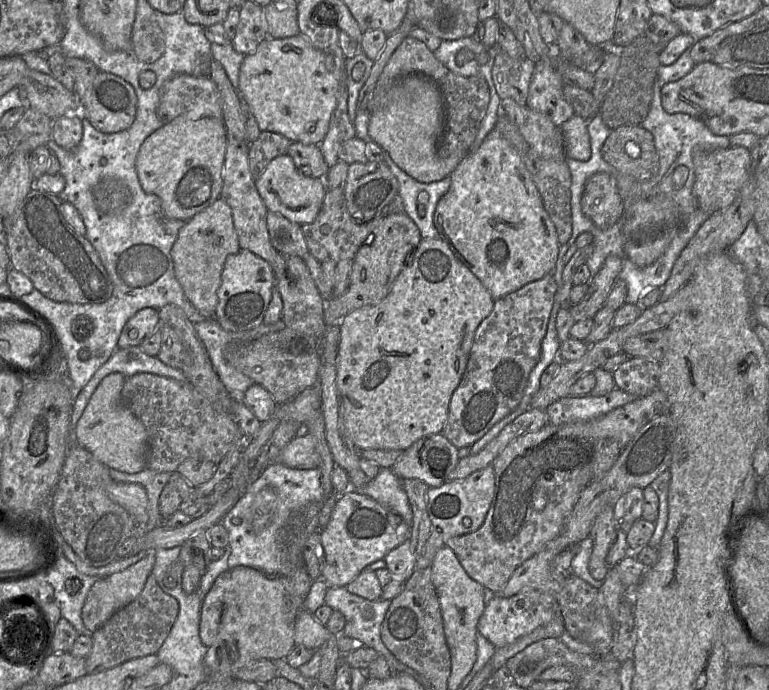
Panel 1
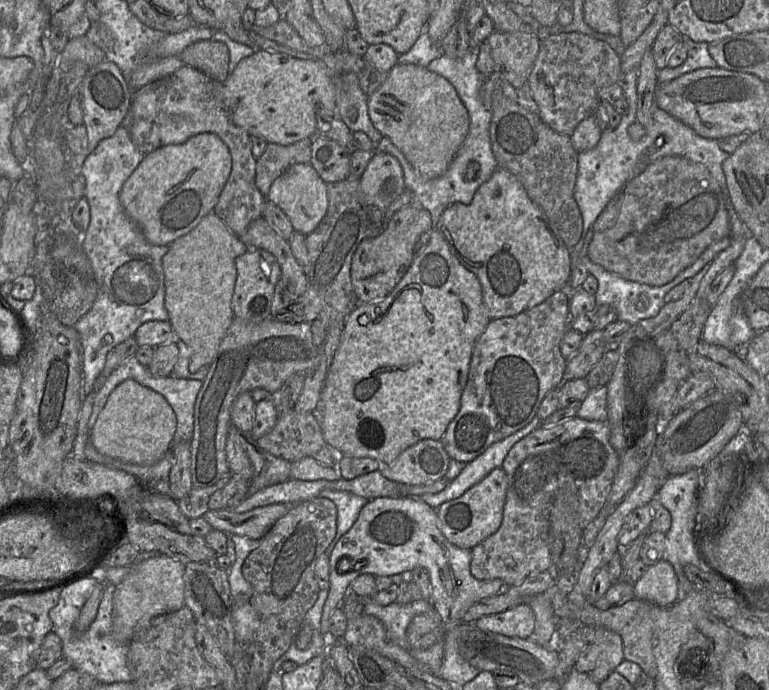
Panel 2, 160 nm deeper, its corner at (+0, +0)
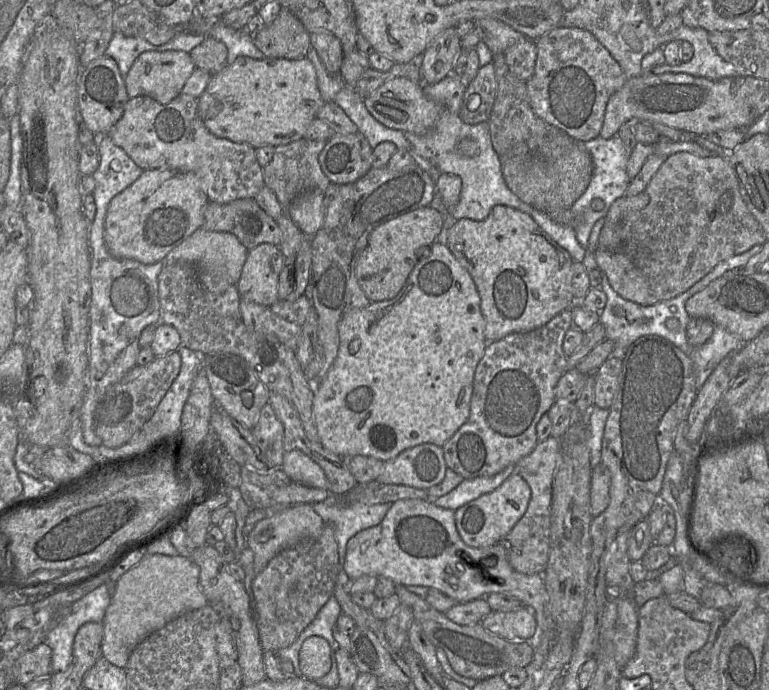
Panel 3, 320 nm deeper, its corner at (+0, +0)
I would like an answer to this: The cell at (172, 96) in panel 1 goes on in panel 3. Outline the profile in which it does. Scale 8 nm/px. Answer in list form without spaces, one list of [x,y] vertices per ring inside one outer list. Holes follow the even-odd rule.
[[[196,68],[186,81],[181,93],[168,104],[161,104],[149,96],[131,98],[125,106],[122,117],[107,135],[143,171],[166,169],[193,174],[209,202],[226,204],[242,198],[254,199],[264,186],[263,168],[257,161],[256,149],[246,143],[237,143],[213,135],[199,117],[198,103],[211,78],[212,75],[209,72]]]

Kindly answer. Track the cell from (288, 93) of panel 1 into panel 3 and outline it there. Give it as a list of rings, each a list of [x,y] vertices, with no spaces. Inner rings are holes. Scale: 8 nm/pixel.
[[[240,56],[233,64],[212,75],[200,97],[198,114],[213,135],[257,149],[305,138],[309,125],[324,104],[315,67],[308,57],[257,60]]]

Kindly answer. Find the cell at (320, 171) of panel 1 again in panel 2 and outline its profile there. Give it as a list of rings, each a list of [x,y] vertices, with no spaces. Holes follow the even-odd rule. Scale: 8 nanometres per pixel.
[[[318,136],[312,137],[310,164],[325,183],[346,180],[350,173],[350,157],[353,150],[342,147],[336,141]]]

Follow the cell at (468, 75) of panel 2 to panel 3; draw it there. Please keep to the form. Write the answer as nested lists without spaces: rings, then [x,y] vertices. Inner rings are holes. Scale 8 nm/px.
[[[454,73],[435,84],[423,83],[424,94],[428,99],[438,103],[442,107],[442,112],[435,127],[428,133],[421,135],[405,133],[407,140],[411,143],[412,150],[416,154],[429,160],[441,174],[454,174],[461,178],[459,201],[453,209],[448,210],[444,206],[442,198],[436,193],[436,189],[430,206],[437,209],[443,216],[449,213],[455,220],[468,218],[475,221],[487,218],[493,207],[497,205],[515,208],[530,215],[544,232],[569,252],[574,261],[582,262],[586,248],[578,242],[574,228],[554,221],[547,213],[523,202],[507,186],[502,173],[501,160],[492,145],[489,121],[470,125],[463,122],[459,117],[466,89],[467,86]],[[464,138],[471,138],[478,143],[480,149],[478,156],[464,157],[455,151],[458,142]]]

